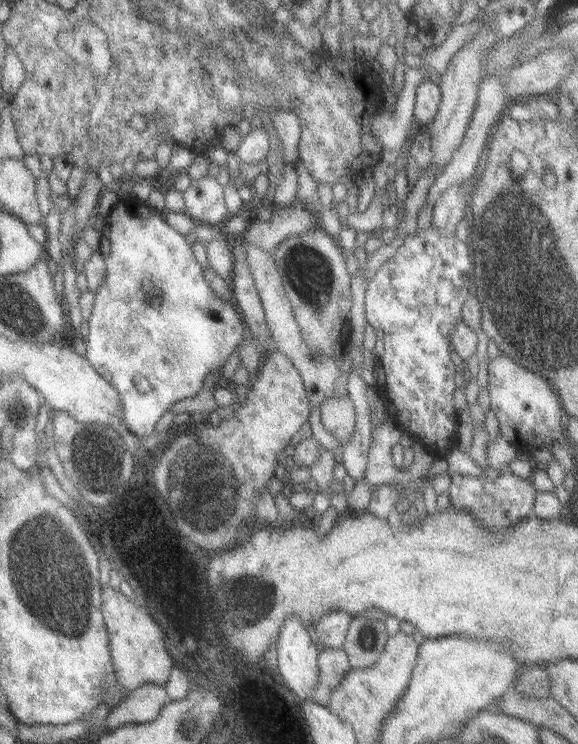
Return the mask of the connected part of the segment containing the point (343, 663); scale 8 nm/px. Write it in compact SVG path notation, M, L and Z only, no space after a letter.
M327 649L318 652L318 684L310 694L308 700L314 703L323 705L329 696L330 690L339 684L339 681L350 671L350 664L345 654L341 649Z

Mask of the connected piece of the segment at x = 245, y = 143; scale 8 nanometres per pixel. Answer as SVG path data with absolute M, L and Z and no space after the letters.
M259 123L252 125L251 130L240 140L237 150L233 150L239 163L254 164L264 162L268 156L270 142L268 134Z

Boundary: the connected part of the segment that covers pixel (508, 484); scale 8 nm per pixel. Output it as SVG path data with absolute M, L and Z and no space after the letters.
M500 472L499 477L476 477L451 474L447 494L449 506L454 509L465 509L470 512L478 523L488 531L504 531L518 523L521 519L531 516L534 492L536 490L523 478L509 472Z

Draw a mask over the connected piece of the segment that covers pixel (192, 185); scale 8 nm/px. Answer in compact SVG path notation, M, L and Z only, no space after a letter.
M209 175L190 179L189 185L181 196L183 214L189 216L197 224L207 224L218 230L231 216L225 209L222 186Z

